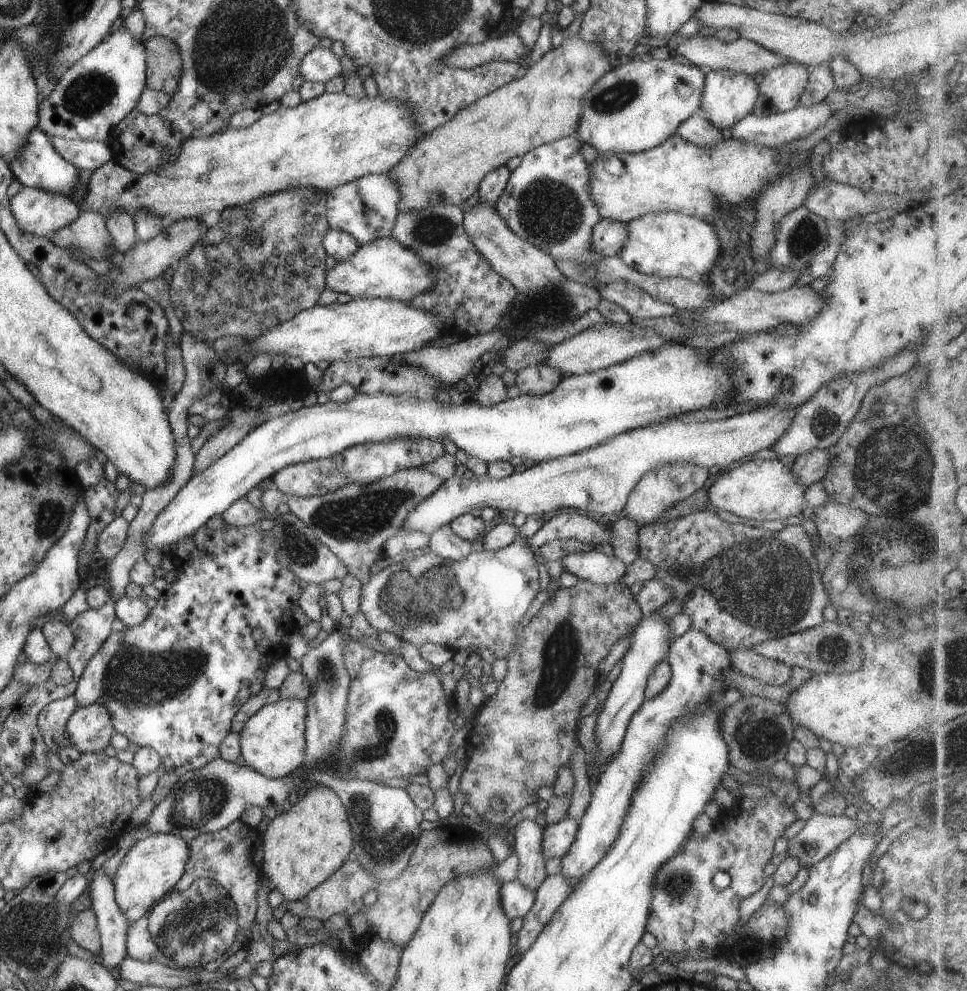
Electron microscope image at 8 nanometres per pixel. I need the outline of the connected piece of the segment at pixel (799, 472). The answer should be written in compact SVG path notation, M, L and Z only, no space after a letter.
M815 449L797 456L790 469L801 486L809 486L823 478L828 466L826 449Z

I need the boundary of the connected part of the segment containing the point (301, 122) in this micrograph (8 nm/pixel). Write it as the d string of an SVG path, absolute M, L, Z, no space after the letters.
M343 91L327 93L308 101L301 101L297 106L280 106L270 114L263 114L253 124L213 132L208 138L189 138L181 145L181 152L175 162L167 162L155 172L136 175L119 166L113 159L93 170L88 183L85 199L78 210L97 212L101 218L113 208L121 208L127 214L137 210L151 212L159 218L170 218L172 222L187 218L199 218L205 212L221 212L230 206L247 204L261 196L281 192L288 188L311 187L328 193L342 184L357 180L366 174L385 174L405 156L407 148L417 142L413 114L409 104L399 100L383 100L375 97L346 95Z

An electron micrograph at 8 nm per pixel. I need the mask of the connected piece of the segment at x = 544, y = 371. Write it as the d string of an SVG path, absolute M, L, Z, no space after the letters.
M535 364L521 368L515 373L515 386L521 395L542 395L551 392L563 374L544 364Z

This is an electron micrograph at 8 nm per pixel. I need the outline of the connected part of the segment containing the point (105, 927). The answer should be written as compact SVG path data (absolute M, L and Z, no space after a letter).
M97 868L90 883L89 898L100 934L101 966L108 971L126 956L127 918L114 899L113 880Z

